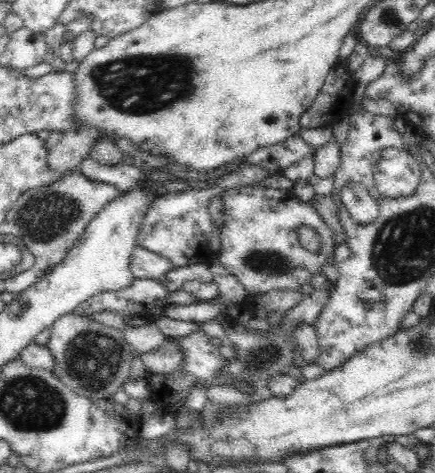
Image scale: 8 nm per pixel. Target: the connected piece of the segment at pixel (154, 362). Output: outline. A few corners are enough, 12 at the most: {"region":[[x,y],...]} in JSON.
{"region":[[165,341],[141,354],[146,376],[173,374],[183,366],[183,353]]}

